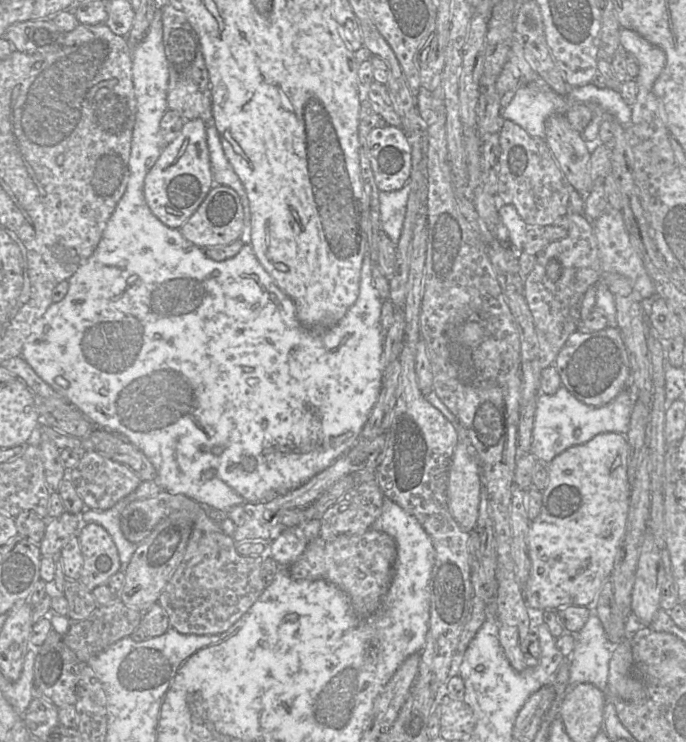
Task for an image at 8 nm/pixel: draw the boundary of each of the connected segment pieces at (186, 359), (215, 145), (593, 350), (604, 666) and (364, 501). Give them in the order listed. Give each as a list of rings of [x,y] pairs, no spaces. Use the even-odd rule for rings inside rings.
[[[160,5],[155,11],[146,36],[131,51],[131,55],[136,117],[132,132],[131,152],[128,163],[129,175],[125,191],[118,201],[93,253],[68,279],[69,289],[64,299],[57,303],[53,302],[48,307],[43,316],[33,326],[21,351],[21,357],[31,366],[35,373],[66,401],[80,410],[94,424],[94,427],[101,427],[124,436],[148,457],[156,469],[157,476],[155,480],[142,481],[133,492],[119,500],[111,508],[107,510],[84,509],[80,514],[82,524],[99,524],[110,534],[118,550],[120,571],[122,572],[126,571],[138,546],[138,544],[132,543],[125,538],[120,527],[121,513],[130,502],[151,498],[158,495],[161,491],[167,491],[172,494],[186,495],[204,507],[223,514],[227,513],[235,505],[243,505],[245,502],[268,502],[278,496],[285,495],[303,485],[342,457],[356,443],[380,396],[383,378],[381,356],[384,351],[384,333],[380,322],[383,300],[374,286],[369,255],[370,248],[368,248],[368,252],[363,259],[359,294],[354,305],[339,322],[330,327],[306,328],[297,318],[294,302],[275,284],[271,276],[265,271],[250,244],[243,244],[241,250],[231,258],[223,261],[214,261],[208,258],[201,248],[187,241],[179,229],[167,227],[151,212],[143,194],[144,179],[163,150],[160,121],[168,110],[169,67],[163,46]],[[207,470],[214,470],[215,477],[210,480],[203,479],[203,473]]]
[[[213,124],[207,125],[206,141],[214,179],[214,185],[229,186],[240,198],[247,198],[242,182],[225,156],[219,133]]]
[[[607,326],[594,332],[576,330],[559,351],[554,366],[563,387],[588,406],[602,407],[626,388],[632,388],[631,364],[621,332],[617,327]]]
[[[592,612],[583,628],[573,636],[576,643],[568,657],[570,686],[591,683],[606,693],[614,645],[609,641],[600,619]]]
[[[377,481],[362,483],[324,513],[320,519],[320,538],[365,533],[380,516],[384,498]]]

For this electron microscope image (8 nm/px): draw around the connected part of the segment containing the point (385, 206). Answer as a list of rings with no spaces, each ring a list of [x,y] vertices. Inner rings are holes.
[[[409,183],[397,191],[379,191],[381,229],[394,245],[398,244],[402,233],[411,191],[412,188]]]

